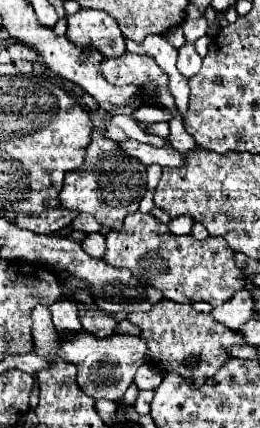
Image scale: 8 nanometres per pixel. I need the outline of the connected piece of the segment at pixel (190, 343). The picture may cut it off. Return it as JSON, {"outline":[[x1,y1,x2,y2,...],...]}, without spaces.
{"outline":[[168,299,158,301,150,311,128,313,126,319,140,327,140,339,144,339,148,345,150,363,162,371,166,369,166,373,182,375,192,383,192,389,200,389,208,377,226,365,230,359,226,347,234,343,244,345,244,335,240,331,228,329,226,325,214,321,208,313,194,311,192,305,174,303]]}

